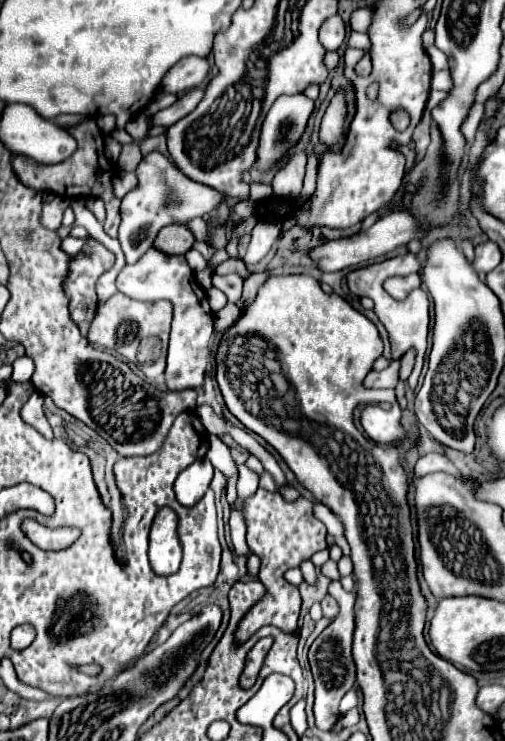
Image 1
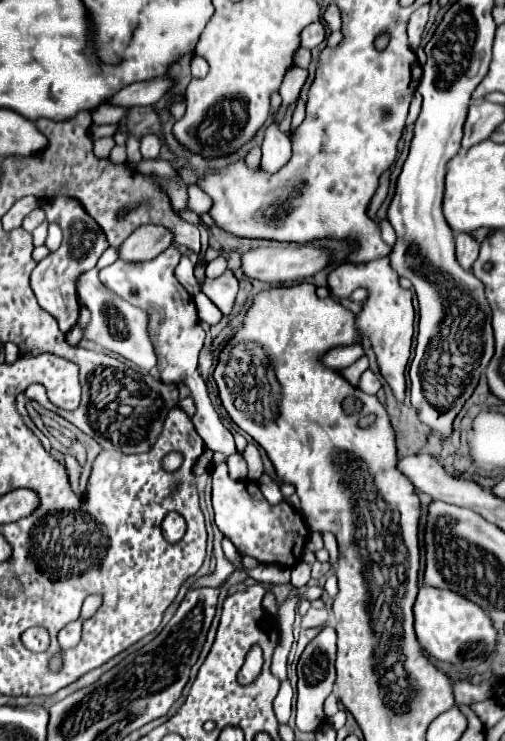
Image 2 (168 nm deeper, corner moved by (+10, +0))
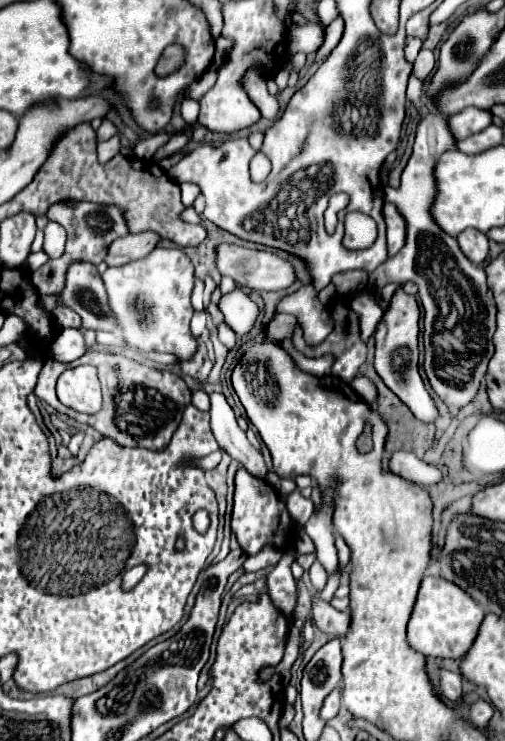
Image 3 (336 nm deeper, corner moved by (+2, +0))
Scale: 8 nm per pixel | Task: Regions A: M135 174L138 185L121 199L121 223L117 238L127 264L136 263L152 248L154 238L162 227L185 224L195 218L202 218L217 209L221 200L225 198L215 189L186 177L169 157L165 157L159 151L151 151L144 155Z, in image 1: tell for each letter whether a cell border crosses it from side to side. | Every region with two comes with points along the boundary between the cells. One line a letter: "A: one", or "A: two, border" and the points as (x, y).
A: one

